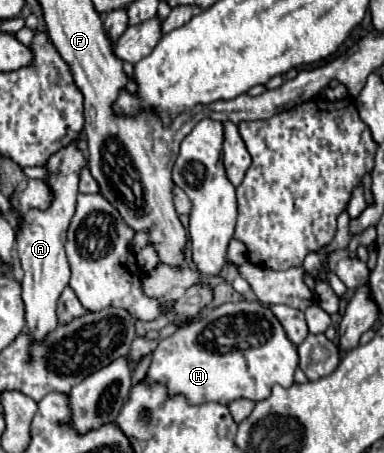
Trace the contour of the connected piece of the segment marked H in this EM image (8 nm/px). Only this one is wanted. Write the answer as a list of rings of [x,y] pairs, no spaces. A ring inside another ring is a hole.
[[[240,300],[236,304],[222,304],[210,310],[210,314],[204,320],[190,324],[186,328],[178,328],[172,336],[162,338],[156,350],[152,352],[152,362],[148,366],[144,384],[146,386],[162,384],[170,396],[184,396],[192,406],[204,402],[230,404],[232,400],[238,398],[258,402],[272,394],[274,384],[290,388],[294,384],[296,366],[298,366],[296,346],[286,338],[286,332],[274,318],[274,314],[258,302]]]

